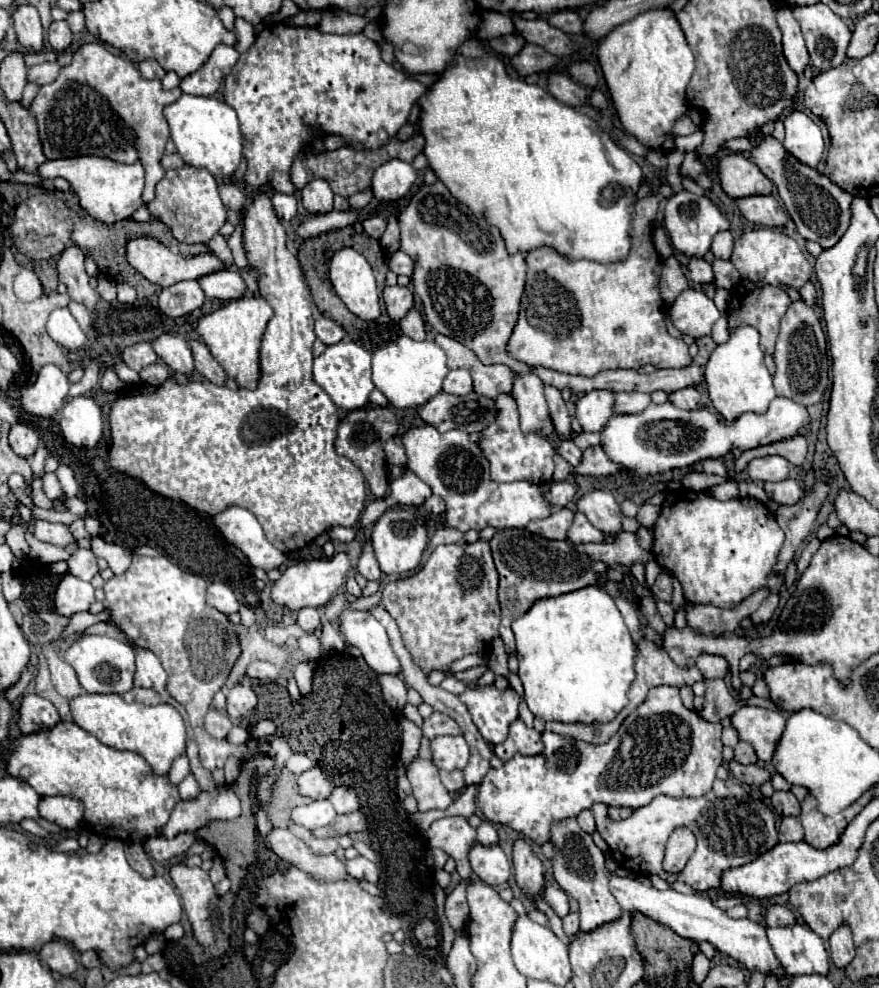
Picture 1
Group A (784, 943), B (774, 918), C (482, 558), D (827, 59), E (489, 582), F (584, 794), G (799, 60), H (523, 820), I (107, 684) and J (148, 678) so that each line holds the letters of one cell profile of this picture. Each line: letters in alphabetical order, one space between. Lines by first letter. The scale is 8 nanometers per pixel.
A
B
C E
D
F H
G
I
J

